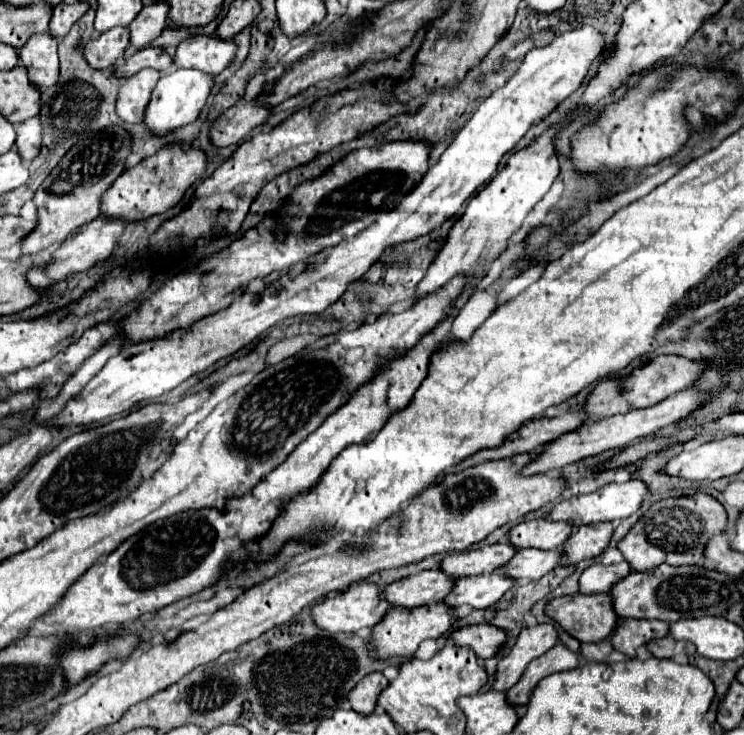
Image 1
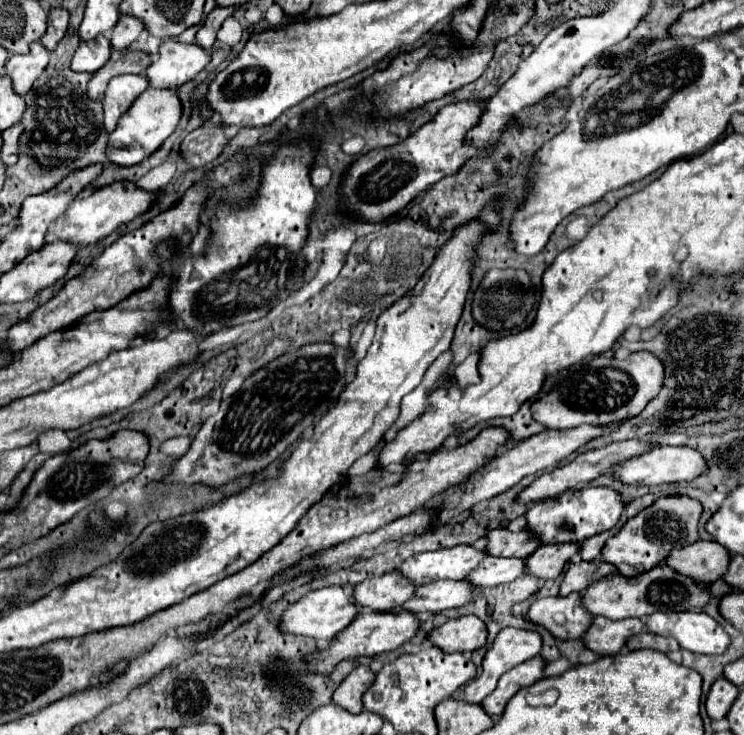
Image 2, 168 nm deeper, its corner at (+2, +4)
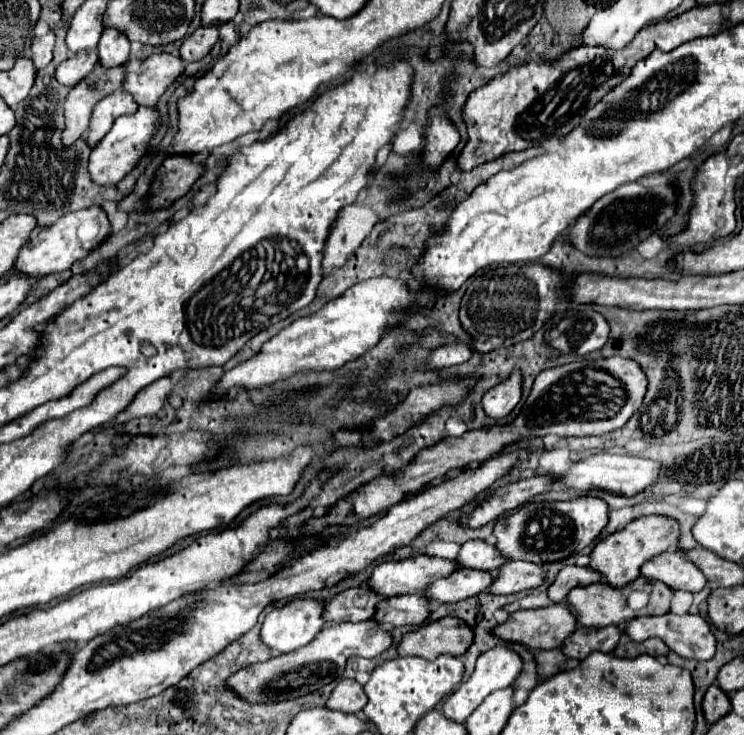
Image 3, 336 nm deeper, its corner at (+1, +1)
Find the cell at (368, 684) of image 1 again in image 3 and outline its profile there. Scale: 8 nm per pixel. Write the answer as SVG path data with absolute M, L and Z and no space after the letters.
M340 680L338 686L330 694L326 708L330 706L332 710L356 714L366 706L366 702L368 702L368 698L364 694L364 688L356 680Z

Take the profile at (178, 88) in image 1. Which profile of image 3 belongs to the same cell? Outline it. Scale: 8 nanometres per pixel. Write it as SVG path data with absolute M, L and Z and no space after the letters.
M138 108L136 114L120 116L112 130L92 148L88 156L88 172L90 180L98 186L110 186L120 182L134 166L136 162L146 154L146 144L152 138L152 134L158 130L160 114L154 108Z

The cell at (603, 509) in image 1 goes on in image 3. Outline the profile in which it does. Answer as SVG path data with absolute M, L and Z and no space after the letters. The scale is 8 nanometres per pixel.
M578 496L566 502L532 500L520 506L514 514L496 520L496 548L506 560L526 560L532 564L560 562L596 540L608 524L608 506L594 496Z

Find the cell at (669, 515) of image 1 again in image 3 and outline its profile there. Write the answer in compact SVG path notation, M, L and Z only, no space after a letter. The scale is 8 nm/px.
M642 516L626 524L622 530L602 538L590 552L590 568L600 572L610 586L626 586L640 576L640 568L650 558L678 546L678 524L664 516Z

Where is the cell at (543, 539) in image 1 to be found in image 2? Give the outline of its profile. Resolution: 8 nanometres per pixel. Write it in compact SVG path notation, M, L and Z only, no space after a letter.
M497 527L489 531L487 537L489 537L487 551L489 555L497 555L497 557L523 557L525 559L541 547L541 541L533 541L533 537L525 533L525 529L513 533L507 527Z

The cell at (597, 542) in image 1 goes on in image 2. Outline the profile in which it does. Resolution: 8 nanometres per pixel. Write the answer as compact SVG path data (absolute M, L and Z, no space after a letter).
M581 543L577 545L541 545L529 559L527 569L529 573L543 577L543 579L555 579L561 575L565 563L577 555L581 549Z

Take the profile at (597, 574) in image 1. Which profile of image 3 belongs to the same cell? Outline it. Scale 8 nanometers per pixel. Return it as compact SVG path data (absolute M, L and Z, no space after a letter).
M564 566L554 582L548 588L548 598L552 602L564 602L564 598L568 596L568 592L576 586L586 586L586 584L594 584L600 582L602 576L590 568L578 568L578 566Z

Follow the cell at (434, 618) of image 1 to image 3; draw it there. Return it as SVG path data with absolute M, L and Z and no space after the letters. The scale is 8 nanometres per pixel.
M374 620L366 622L342 622L336 626L324 626L318 636L292 652L274 656L266 662L250 664L236 674L232 674L226 682L228 688L234 690L234 694L250 700L250 704L266 704L266 702L278 702L288 700L294 696L306 696L314 690L320 690L322 686L330 684L334 678L342 676L346 660L350 656L362 656L362 658L378 658L386 648L390 648L392 636L388 630L378 626Z

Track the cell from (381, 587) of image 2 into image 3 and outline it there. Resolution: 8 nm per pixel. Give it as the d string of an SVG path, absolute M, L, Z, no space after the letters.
M366 586L348 588L338 592L330 602L324 602L324 618L328 622L364 622L374 616L380 600L384 600L384 596Z

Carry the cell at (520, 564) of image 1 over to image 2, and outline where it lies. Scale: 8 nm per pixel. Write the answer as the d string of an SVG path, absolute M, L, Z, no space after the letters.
M487 557L477 569L467 577L475 587L493 587L501 583L511 583L527 573L525 559L517 557Z

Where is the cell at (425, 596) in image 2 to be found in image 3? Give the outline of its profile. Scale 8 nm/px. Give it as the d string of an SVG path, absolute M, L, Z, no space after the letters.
M406 594L382 600L378 604L374 620L378 624L392 624L392 626L406 626L406 624L424 624L428 618L428 600L420 594Z

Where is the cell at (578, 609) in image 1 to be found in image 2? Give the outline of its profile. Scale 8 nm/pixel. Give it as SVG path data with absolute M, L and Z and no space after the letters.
M581 595L543 597L527 611L527 619L549 629L557 639L581 639L589 629L593 615L583 607Z

